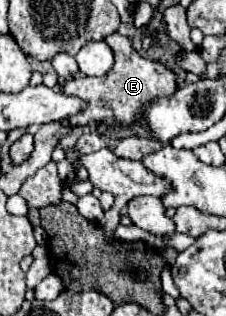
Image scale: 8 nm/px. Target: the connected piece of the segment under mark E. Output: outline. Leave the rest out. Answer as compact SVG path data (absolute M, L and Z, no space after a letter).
M110 34L106 38L106 44L114 50L114 68L100 78L74 78L66 84L62 84L64 94L70 96L78 96L84 98L88 102L88 110L84 110L84 114L78 114L76 118L70 118L72 126L86 126L90 122L98 122L98 124L136 124L136 116L142 114L144 106L150 104L156 98L162 96L172 96L178 90L176 84L176 76L172 70L164 68L158 62L152 60L144 60L134 48L132 42L122 36L122 34Z

